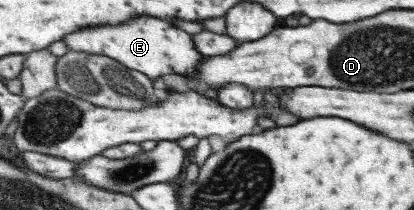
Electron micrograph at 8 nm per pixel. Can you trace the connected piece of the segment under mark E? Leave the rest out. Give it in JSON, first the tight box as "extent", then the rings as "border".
{"extent":[64,16,204,79],"border":[[[140,16],[120,26],[84,28],[68,36],[68,40],[64,42],[69,46],[69,50],[110,56],[128,68],[147,74],[151,79],[160,78],[166,74],[193,77],[199,73],[199,64],[204,58],[192,34],[154,16]]]}

